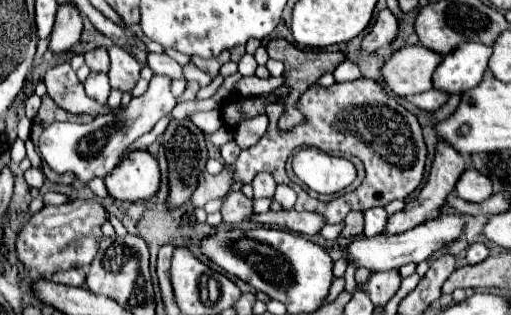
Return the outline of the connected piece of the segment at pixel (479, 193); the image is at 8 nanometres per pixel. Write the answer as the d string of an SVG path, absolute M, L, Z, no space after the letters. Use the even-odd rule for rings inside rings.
M467 167L457 185L455 185L455 191L461 199L465 201L473 201L473 203L481 203L483 199L487 199L489 195L493 195L493 185L489 183L489 179L485 175L481 175L479 171Z

